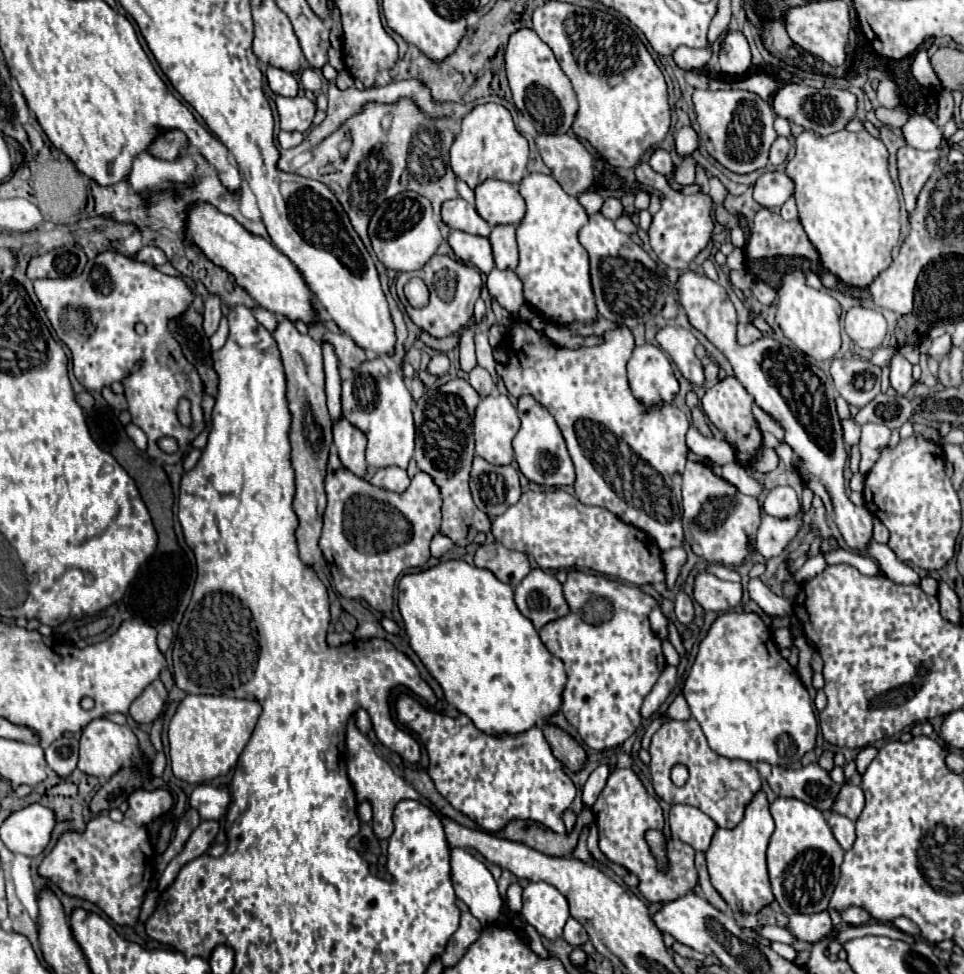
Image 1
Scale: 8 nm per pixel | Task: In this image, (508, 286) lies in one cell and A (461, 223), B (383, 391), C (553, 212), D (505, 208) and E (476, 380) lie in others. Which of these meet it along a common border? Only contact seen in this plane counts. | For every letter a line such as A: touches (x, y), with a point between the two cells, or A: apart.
A: apart
B: apart
C: touches (521, 285)
D: apart
E: apart

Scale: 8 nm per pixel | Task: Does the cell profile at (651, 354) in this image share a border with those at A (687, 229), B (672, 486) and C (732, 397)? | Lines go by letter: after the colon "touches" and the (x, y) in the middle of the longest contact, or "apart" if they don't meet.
A: apart
B: touches (631, 389)
C: apart

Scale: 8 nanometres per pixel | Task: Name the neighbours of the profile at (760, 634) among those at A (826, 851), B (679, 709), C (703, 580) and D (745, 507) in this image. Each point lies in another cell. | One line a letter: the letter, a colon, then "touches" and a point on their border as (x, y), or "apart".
A: apart
B: touches (687, 702)
C: touches (726, 611)
D: apart

